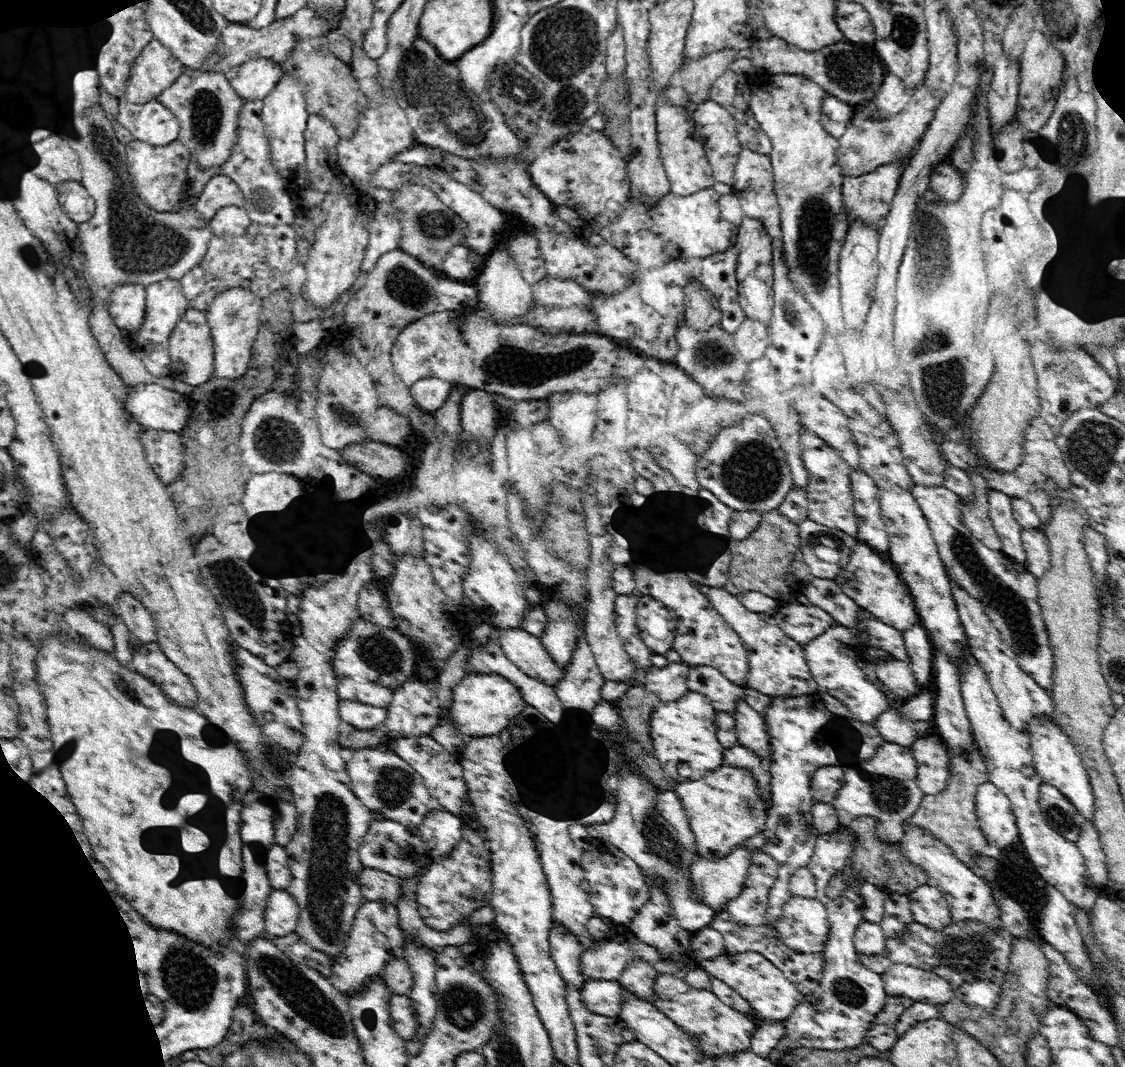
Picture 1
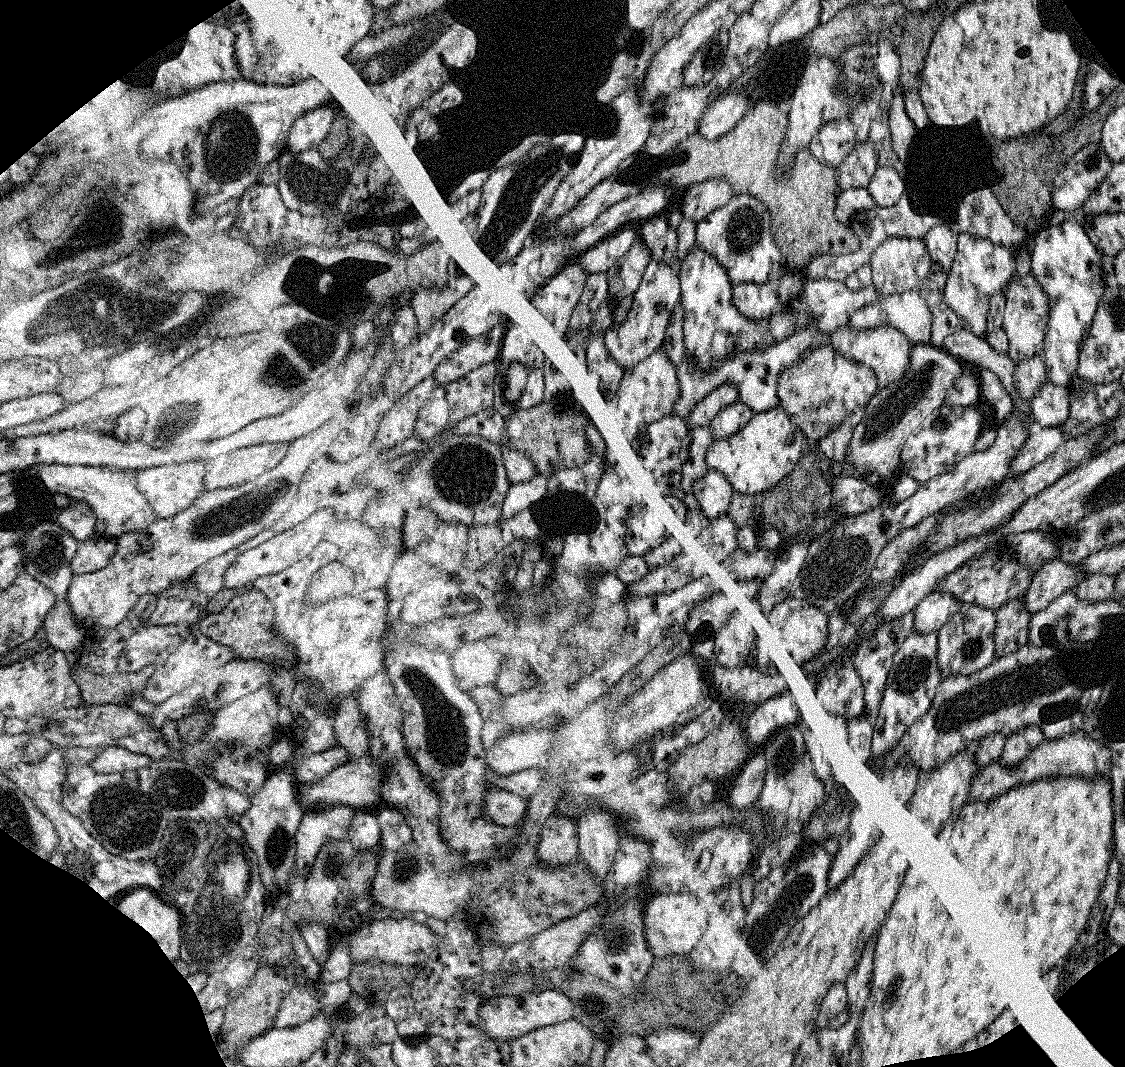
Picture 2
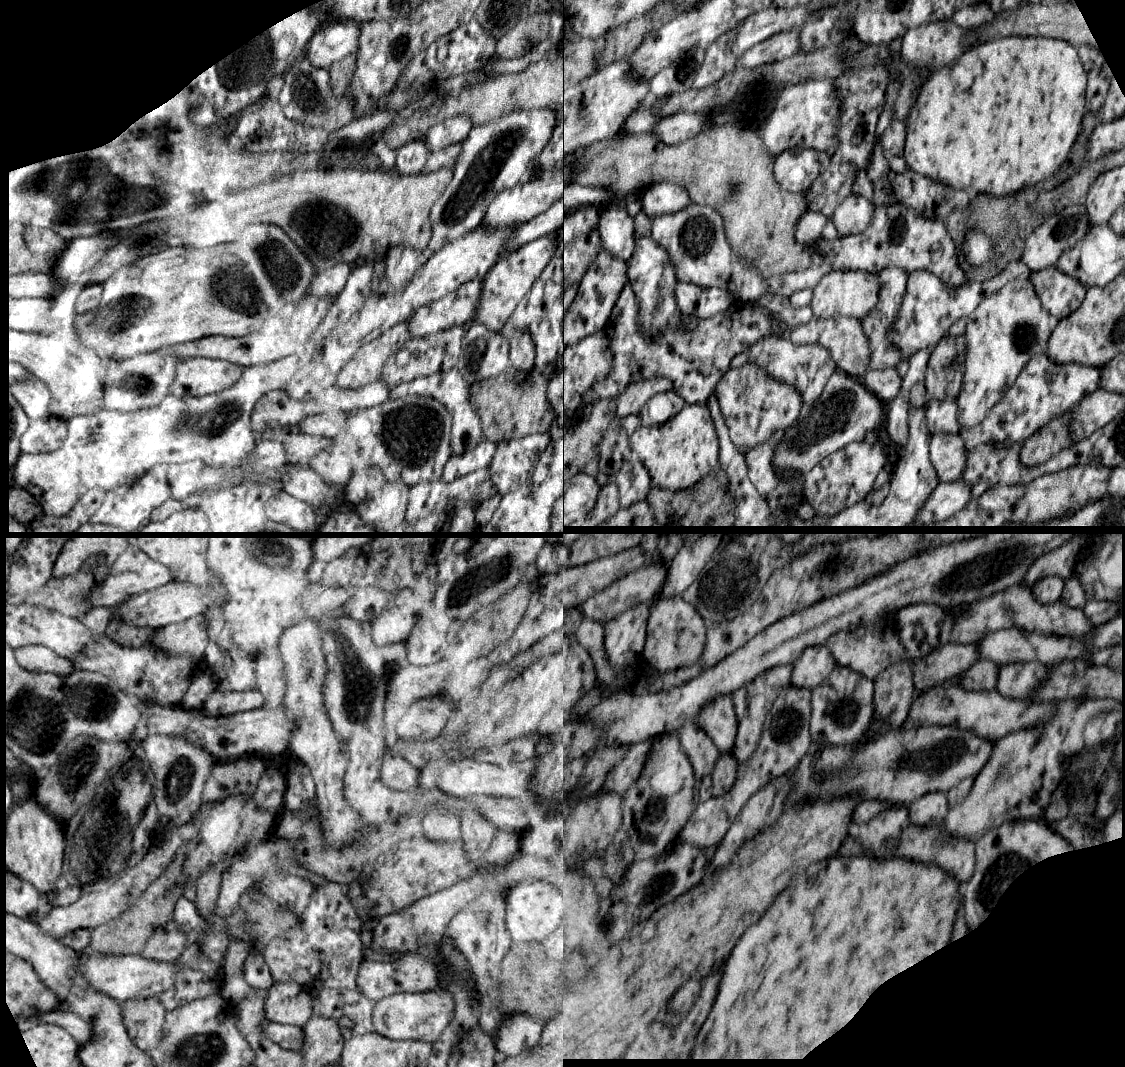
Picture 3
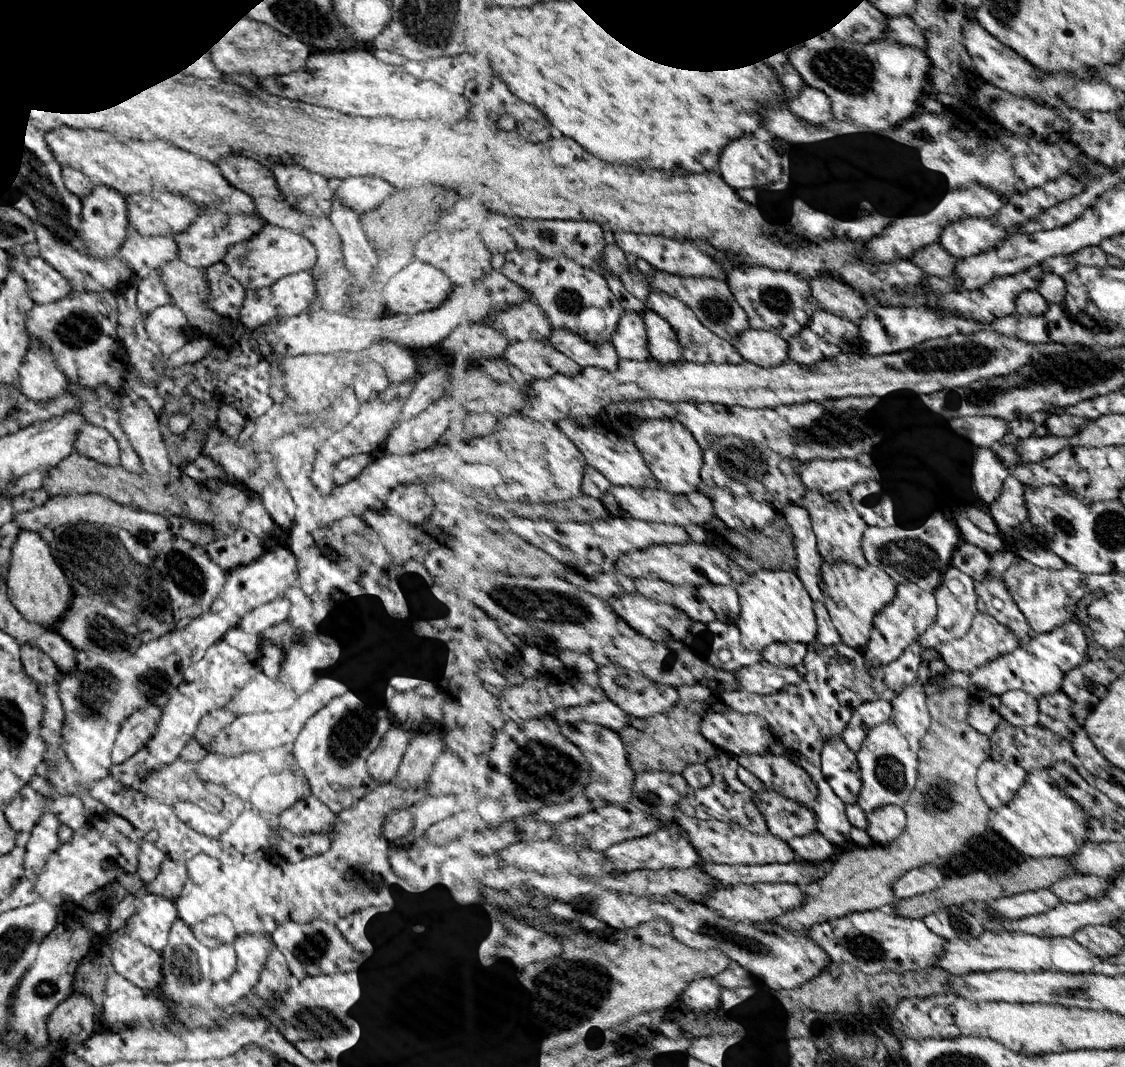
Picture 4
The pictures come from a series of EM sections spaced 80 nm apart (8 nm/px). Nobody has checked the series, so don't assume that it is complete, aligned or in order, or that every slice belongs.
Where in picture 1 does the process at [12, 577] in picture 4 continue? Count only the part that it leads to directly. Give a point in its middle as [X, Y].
[452, 22]

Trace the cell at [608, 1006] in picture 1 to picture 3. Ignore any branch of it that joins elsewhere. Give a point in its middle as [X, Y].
[948, 453]

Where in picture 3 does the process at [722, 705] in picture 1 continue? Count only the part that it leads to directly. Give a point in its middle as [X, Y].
[616, 450]

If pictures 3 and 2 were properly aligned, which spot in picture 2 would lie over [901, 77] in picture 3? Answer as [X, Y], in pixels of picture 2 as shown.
[908, 38]

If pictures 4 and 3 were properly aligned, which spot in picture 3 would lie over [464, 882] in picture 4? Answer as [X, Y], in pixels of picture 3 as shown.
[307, 372]

